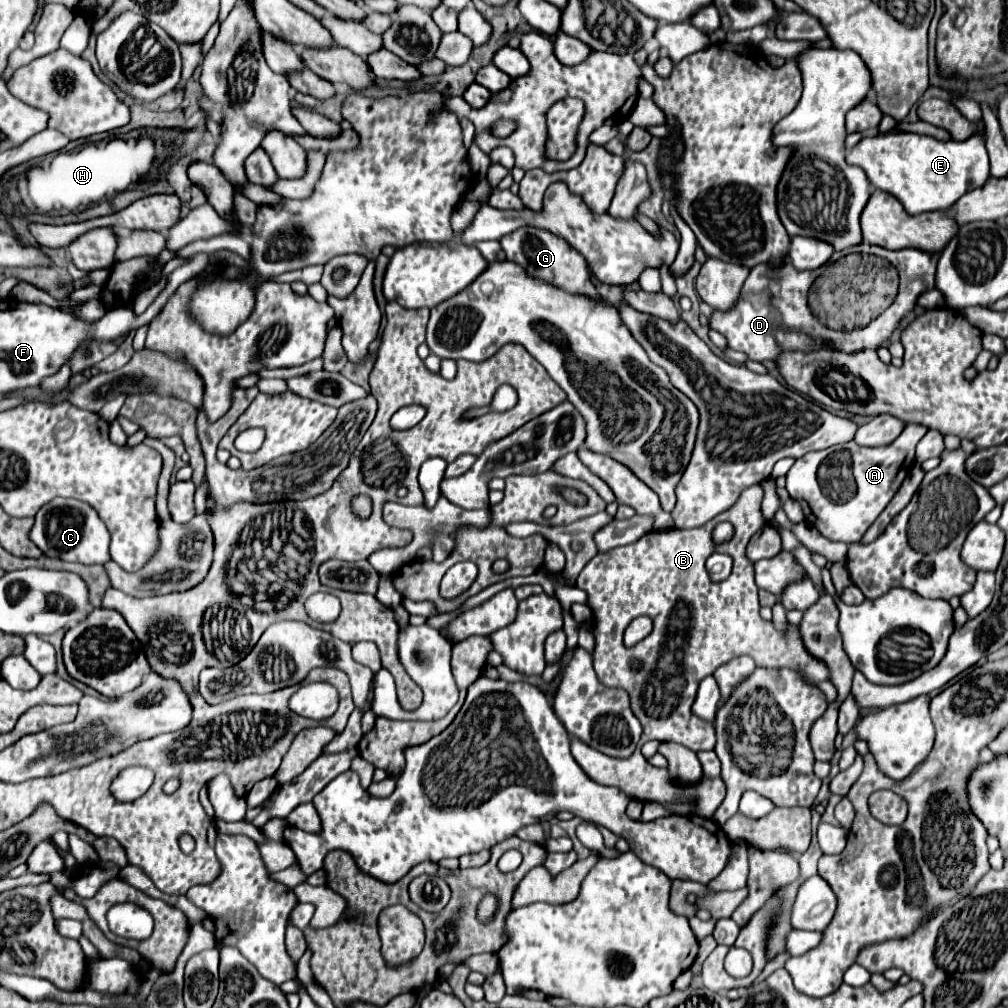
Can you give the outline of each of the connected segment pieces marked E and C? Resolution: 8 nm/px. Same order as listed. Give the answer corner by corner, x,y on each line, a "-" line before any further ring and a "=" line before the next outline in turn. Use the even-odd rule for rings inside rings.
886,133
862,139
846,153
846,161
862,167
872,187
894,195
910,215
952,207
960,195
982,187
990,173
982,135
956,143
918,133
=
56,497
48,501
38,513
36,523
28,533
30,541
46,555
46,557
58,557
62,561
78,561
84,565
102,565
104,561
110,561
108,545
110,545
110,533
102,519
98,517
96,509
84,501
78,499
64,499

